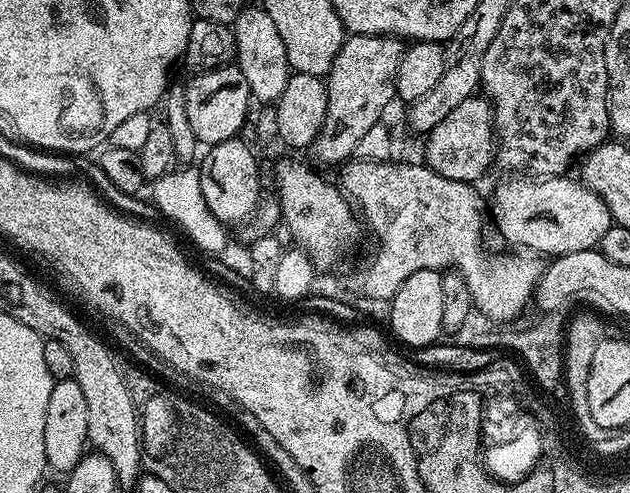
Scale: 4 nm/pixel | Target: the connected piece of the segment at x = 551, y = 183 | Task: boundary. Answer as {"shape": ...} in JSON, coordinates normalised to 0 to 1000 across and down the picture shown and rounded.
{"shape":[[[816,355],[808,363],[811,367],[797,367],[786,379],[784,408],[781,400],[775,424],[781,434],[781,456],[790,462],[792,477],[810,495],[805,499],[817,507],[840,509],[843,515],[865,517],[878,525],[908,509],[944,503],[970,460],[970,436],[959,404],[922,365],[910,359],[910,367],[905,355],[859,363],[849,363],[841,355]]]}

